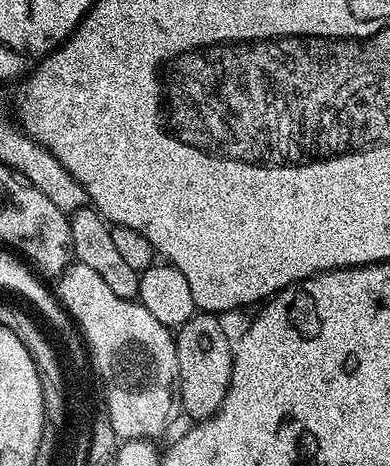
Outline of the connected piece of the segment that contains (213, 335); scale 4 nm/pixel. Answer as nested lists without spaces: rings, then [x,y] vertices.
[[[197,312],[179,327],[175,334],[177,344],[177,393],[179,406],[194,423],[210,418],[223,404],[231,384],[233,351],[231,338],[221,327],[222,319],[212,314]]]

